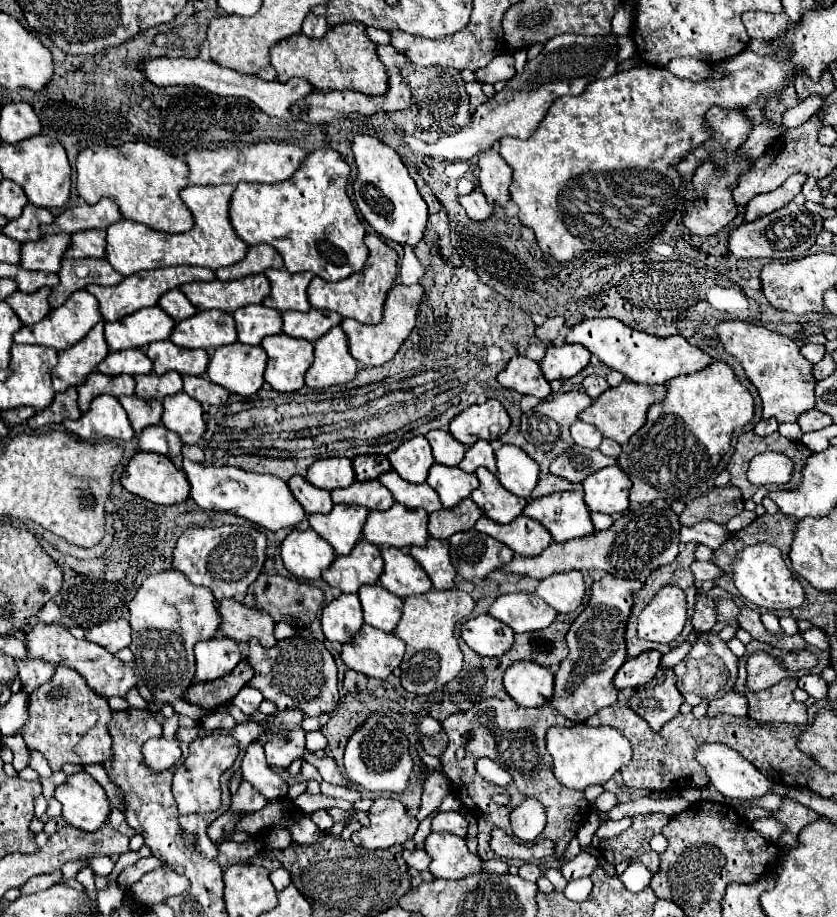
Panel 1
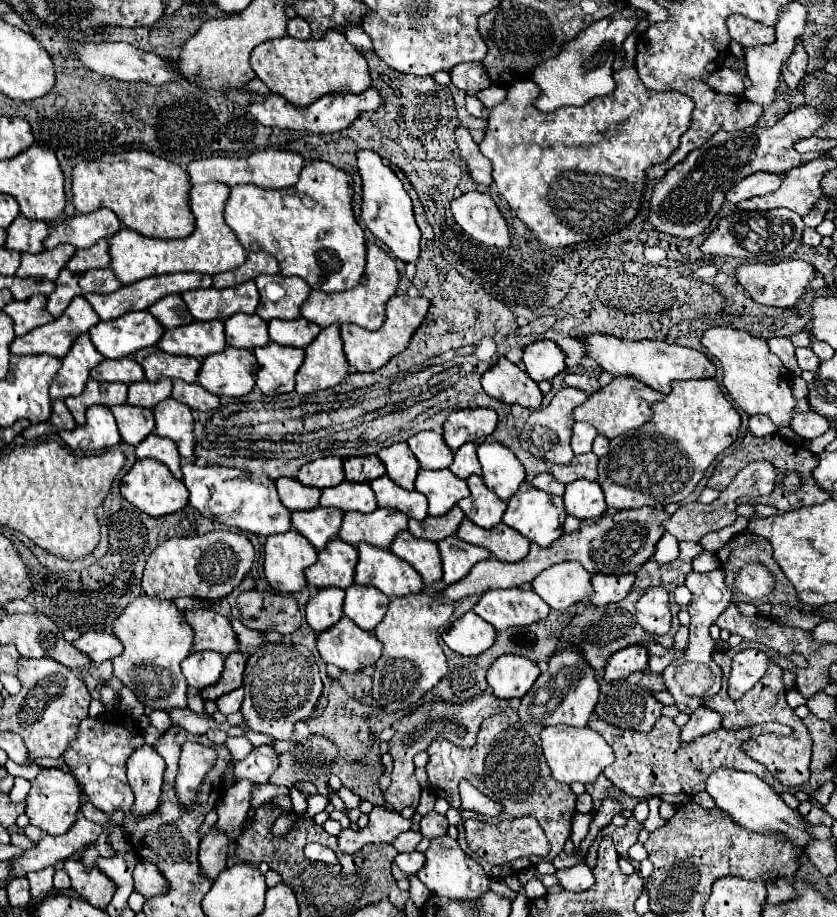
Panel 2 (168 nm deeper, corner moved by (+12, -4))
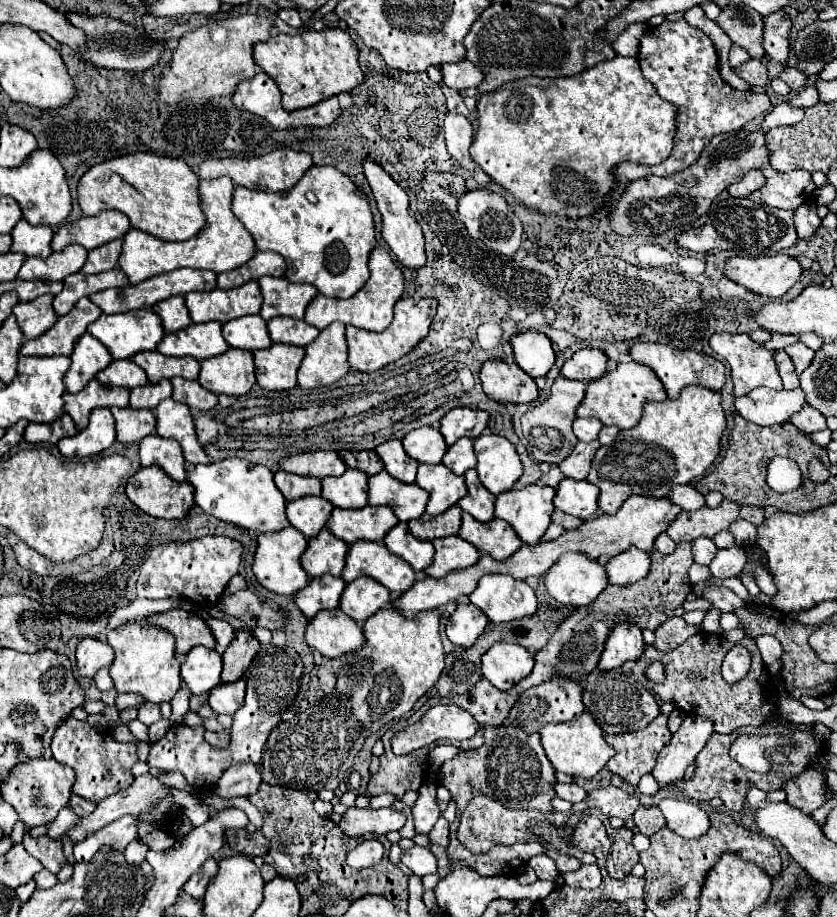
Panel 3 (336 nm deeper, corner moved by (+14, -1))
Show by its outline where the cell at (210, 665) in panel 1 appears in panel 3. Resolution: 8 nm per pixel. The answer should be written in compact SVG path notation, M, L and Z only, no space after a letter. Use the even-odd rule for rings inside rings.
M206 646L192 648L182 664L182 680L192 690L192 694L204 694L218 686L220 672L222 672L220 654Z

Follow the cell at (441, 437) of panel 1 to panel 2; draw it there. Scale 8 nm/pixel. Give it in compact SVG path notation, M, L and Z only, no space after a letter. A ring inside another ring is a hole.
M420 431L408 439L410 451L420 461L422 469L444 469L450 467L454 453L444 443L442 435L434 431Z

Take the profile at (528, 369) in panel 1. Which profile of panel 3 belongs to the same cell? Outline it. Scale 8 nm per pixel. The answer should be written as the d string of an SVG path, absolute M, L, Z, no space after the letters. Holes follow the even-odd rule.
M488 360L480 370L484 392L496 402L530 404L538 398L534 378L530 378L520 366L506 364L504 360Z

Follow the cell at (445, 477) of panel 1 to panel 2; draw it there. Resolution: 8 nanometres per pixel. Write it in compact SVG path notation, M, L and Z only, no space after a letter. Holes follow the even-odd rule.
M450 469L440 471L418 471L416 477L416 491L428 497L430 509L428 513L440 517L448 513L460 499L468 497L468 485L464 479L458 479Z

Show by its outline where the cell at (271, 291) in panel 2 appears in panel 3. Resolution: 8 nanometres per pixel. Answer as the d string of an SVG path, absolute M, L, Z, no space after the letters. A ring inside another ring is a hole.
M262 276L258 280L264 304L260 310L260 316L264 320L276 318L276 316L290 316L290 318L302 318L308 302L318 294L318 290L310 284L292 284L286 278L272 278Z

